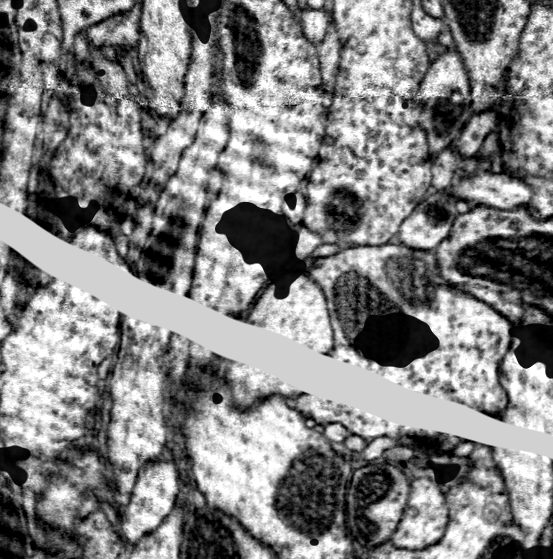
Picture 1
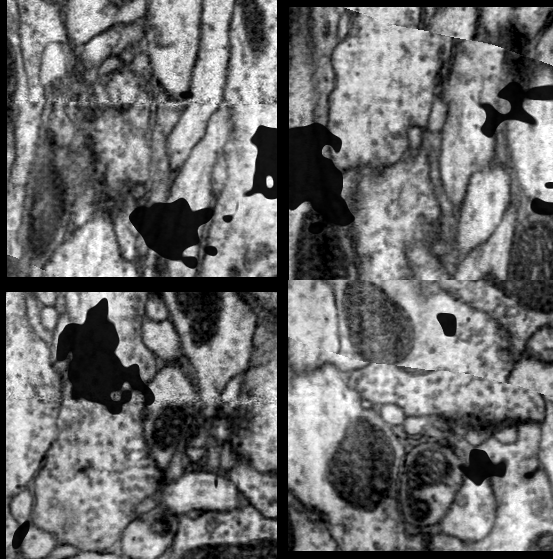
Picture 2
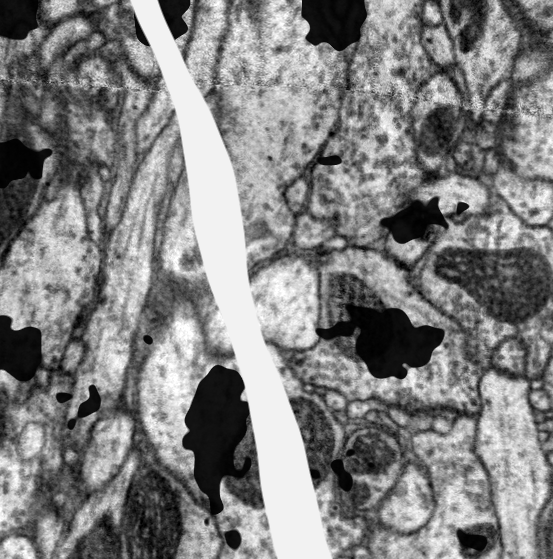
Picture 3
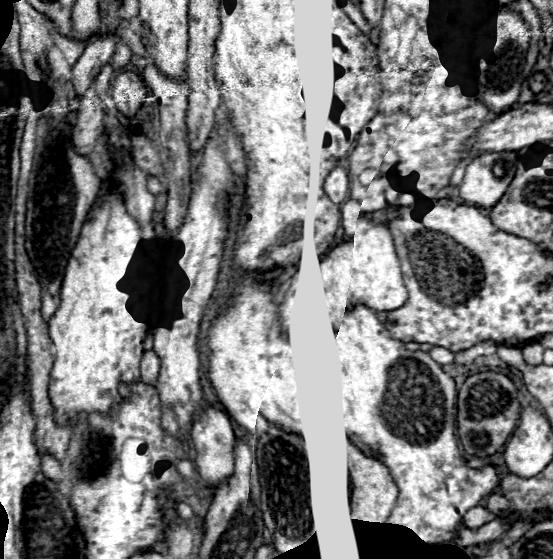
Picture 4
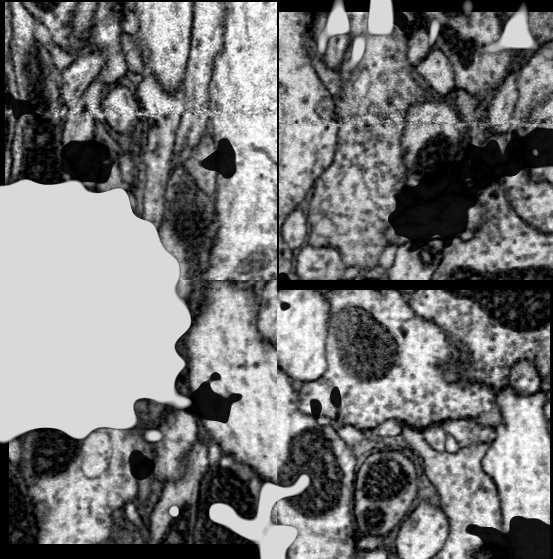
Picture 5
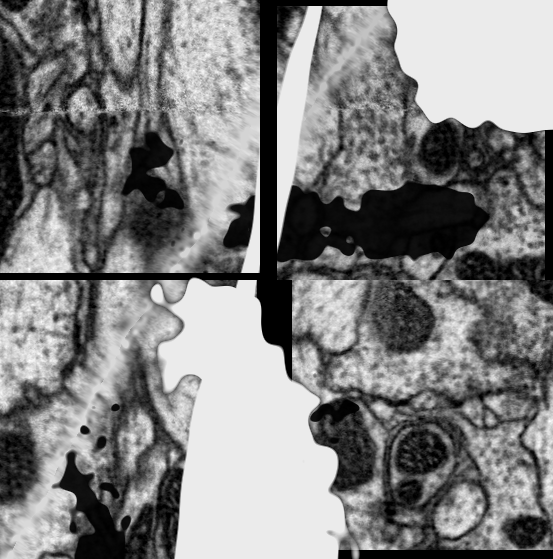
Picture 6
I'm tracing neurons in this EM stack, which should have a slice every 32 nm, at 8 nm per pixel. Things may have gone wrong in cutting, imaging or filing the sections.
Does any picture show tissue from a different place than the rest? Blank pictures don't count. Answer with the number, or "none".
none

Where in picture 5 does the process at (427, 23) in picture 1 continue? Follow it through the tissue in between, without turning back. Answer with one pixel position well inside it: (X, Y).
(435, 69)

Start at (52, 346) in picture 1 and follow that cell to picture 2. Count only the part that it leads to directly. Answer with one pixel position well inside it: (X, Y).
(387, 69)

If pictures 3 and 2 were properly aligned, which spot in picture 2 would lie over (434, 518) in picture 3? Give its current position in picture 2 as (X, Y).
(497, 529)

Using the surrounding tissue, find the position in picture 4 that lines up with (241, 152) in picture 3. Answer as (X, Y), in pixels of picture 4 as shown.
(265, 155)

